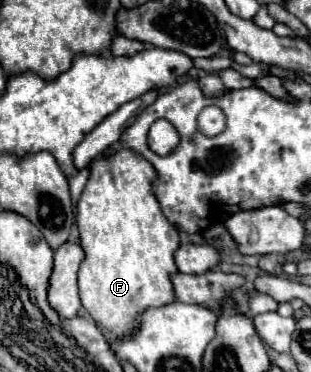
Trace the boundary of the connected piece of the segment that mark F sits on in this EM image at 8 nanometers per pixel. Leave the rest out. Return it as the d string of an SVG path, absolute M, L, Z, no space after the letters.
M117 147L115 153L99 155L91 161L89 181L77 203L75 219L81 239L79 245L85 253L85 259L81 261L77 273L81 303L85 311L89 311L89 315L95 319L95 323L103 325L103 329L111 329L111 333L127 333L139 309L147 309L151 305L167 305L167 301L175 299L175 293L171 289L171 273L177 273L173 251L179 247L179 233L161 211L161 205L153 191L153 179L157 179L157 171L149 161L145 161L133 149Z

